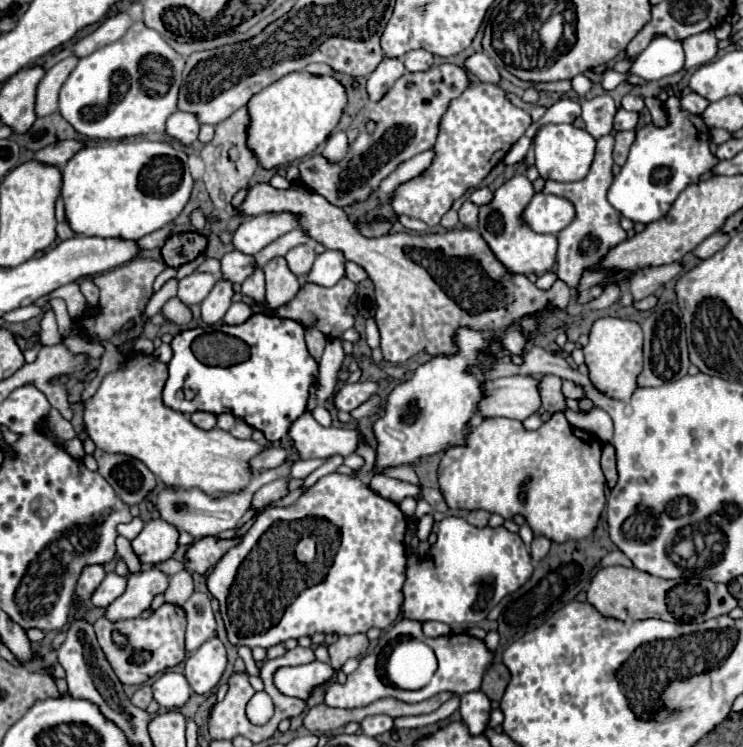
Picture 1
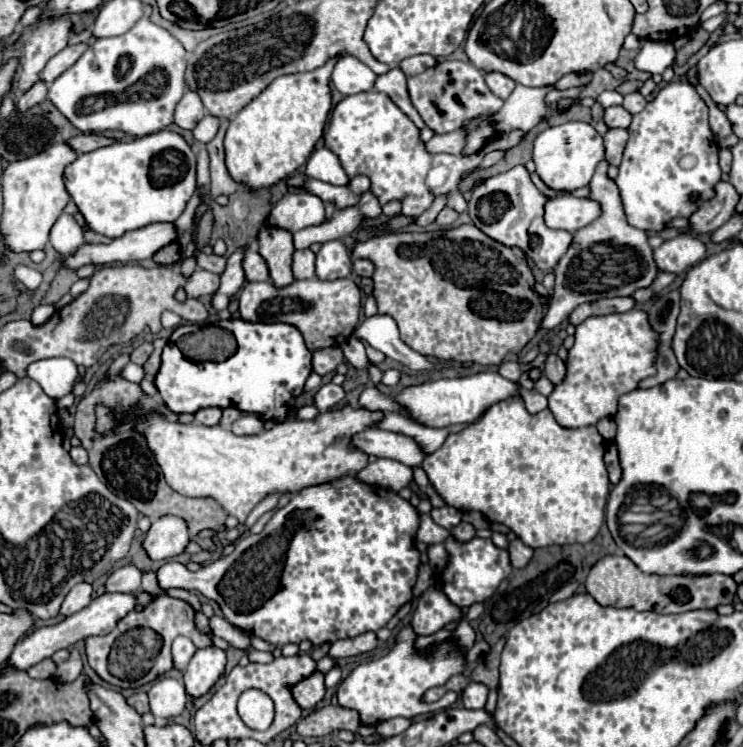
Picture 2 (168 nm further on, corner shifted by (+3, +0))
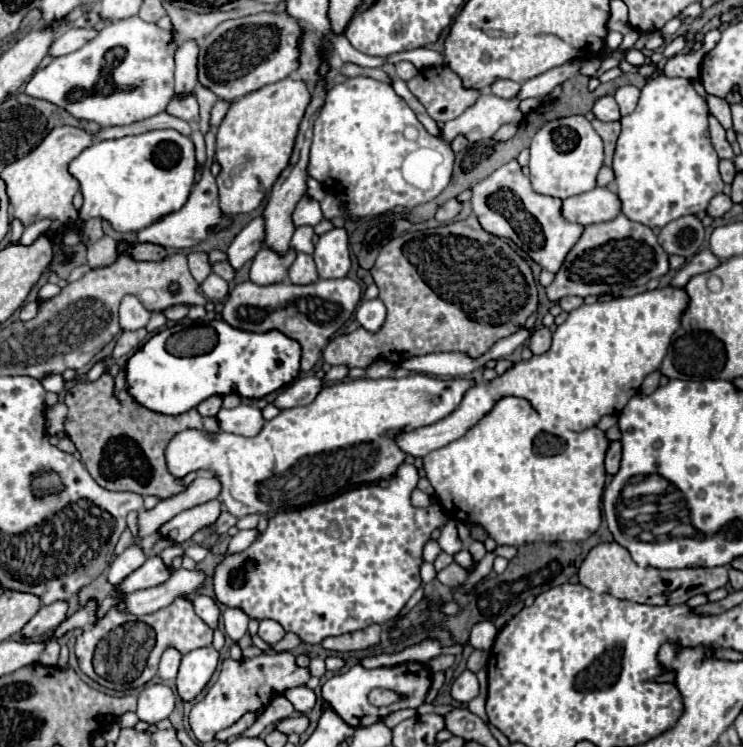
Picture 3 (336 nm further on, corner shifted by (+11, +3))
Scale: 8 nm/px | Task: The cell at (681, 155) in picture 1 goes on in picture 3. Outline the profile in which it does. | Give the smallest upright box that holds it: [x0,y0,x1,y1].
[613,76,723,228]

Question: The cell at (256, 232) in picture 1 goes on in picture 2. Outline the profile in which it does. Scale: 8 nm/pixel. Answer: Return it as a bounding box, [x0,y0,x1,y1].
[265,193,325,233]

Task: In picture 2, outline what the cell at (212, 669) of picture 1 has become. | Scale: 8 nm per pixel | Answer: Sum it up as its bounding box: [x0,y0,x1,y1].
[185,647,225,699]

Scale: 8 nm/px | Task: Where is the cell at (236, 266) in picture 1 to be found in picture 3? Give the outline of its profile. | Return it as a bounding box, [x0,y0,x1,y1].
[249,248,295,284]

